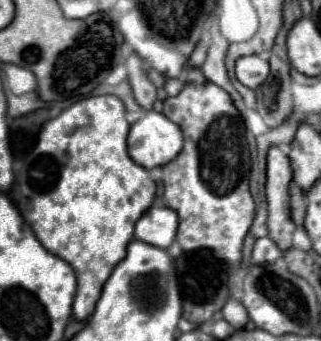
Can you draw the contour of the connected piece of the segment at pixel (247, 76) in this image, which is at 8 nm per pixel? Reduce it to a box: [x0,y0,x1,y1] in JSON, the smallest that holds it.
[235,55,269,87]

